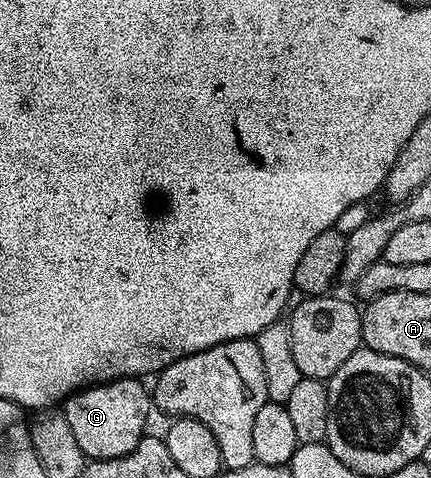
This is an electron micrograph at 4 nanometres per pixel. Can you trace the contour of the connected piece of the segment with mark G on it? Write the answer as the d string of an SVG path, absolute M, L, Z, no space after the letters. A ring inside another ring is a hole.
M120 377L118 381L106 381L79 389L65 398L63 412L67 424L79 442L79 451L83 451L89 461L119 459L135 451L141 438L146 436L151 393L141 381L144 380L137 377Z

